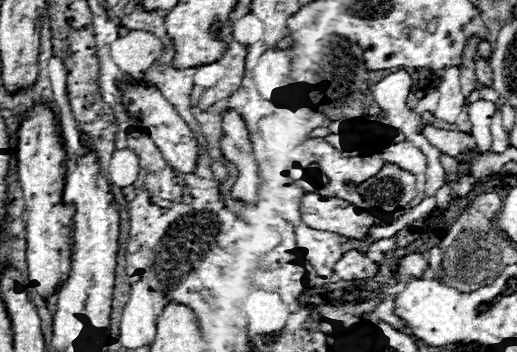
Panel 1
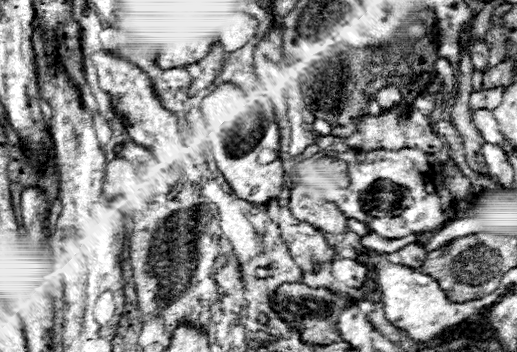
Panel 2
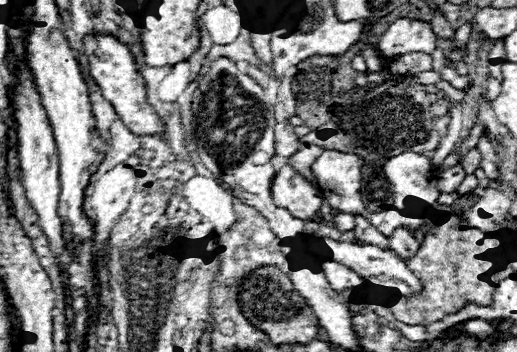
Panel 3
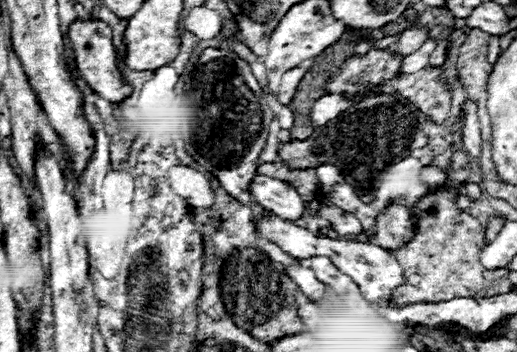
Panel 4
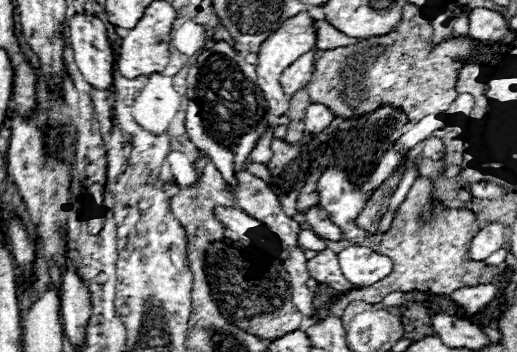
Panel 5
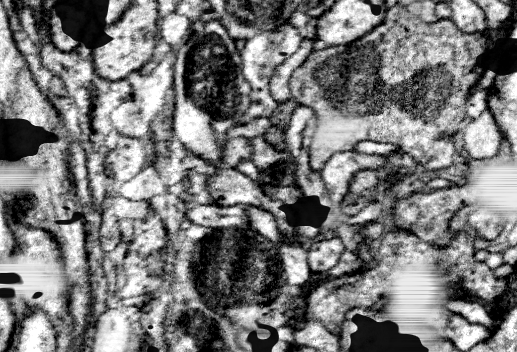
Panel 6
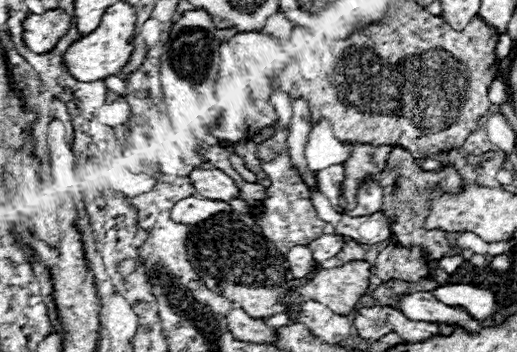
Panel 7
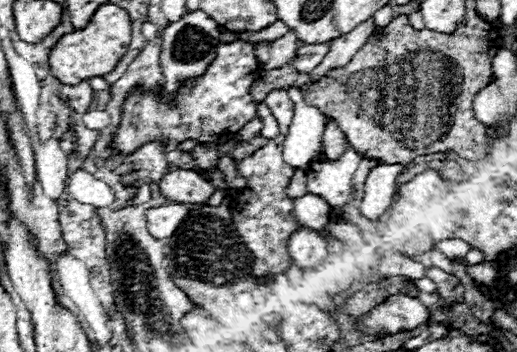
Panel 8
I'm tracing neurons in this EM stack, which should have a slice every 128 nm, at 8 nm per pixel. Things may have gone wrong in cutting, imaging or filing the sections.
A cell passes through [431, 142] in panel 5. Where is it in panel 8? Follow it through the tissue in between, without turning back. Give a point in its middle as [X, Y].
[408, 93]

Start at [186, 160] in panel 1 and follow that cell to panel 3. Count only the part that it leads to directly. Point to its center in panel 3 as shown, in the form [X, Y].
[113, 68]

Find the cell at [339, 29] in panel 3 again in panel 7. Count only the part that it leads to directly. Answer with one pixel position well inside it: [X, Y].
[252, 107]

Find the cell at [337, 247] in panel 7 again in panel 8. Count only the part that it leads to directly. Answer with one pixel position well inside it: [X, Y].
[306, 248]

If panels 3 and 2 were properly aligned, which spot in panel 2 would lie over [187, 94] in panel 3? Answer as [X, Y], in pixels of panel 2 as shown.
[183, 100]

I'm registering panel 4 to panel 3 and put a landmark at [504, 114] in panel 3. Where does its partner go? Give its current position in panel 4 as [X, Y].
[496, 111]

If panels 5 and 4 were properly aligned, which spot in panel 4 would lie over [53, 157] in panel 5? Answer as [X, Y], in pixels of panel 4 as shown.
[49, 156]

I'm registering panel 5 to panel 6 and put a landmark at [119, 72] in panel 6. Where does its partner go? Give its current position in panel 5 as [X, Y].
[127, 73]

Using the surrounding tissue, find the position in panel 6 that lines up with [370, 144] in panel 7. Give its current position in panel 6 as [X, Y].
[364, 143]

